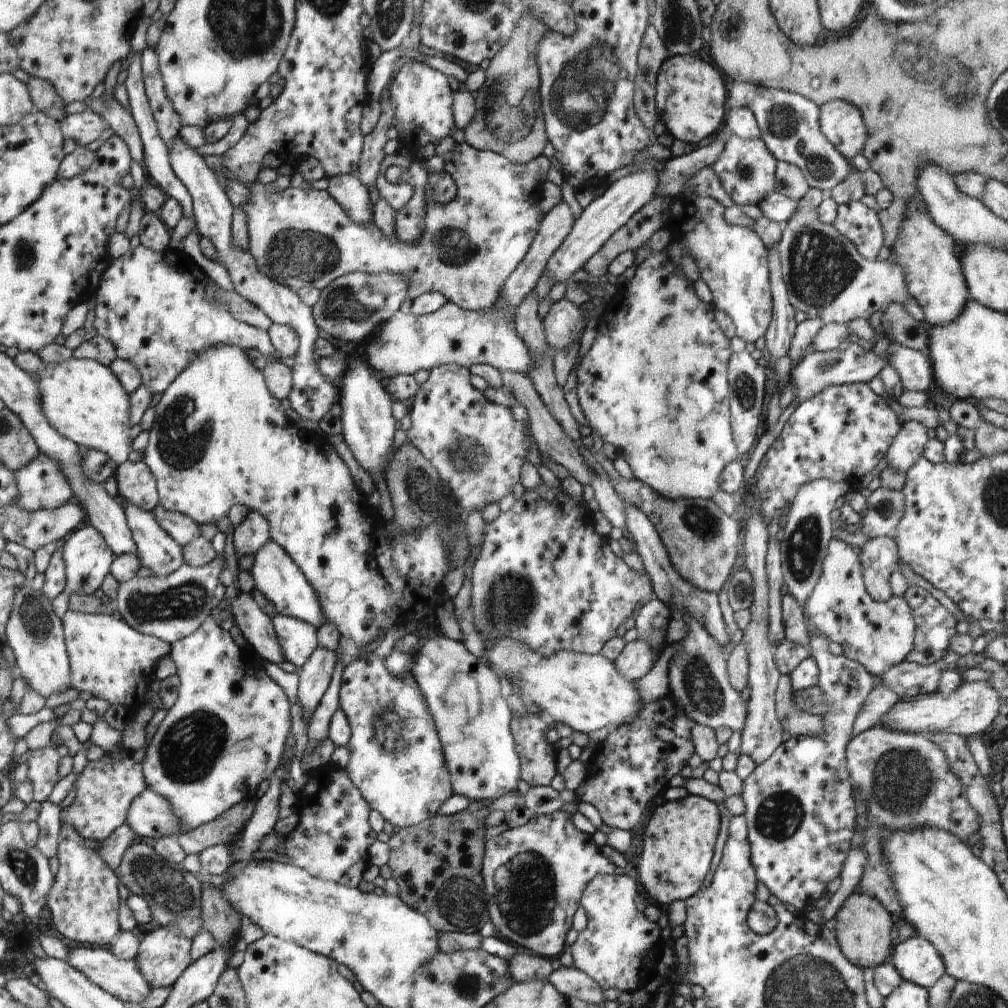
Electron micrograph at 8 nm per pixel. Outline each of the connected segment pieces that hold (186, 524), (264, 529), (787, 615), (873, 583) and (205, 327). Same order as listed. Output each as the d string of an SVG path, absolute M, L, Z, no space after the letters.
M160 504L151 512L154 514L154 518L158 520L158 524L182 547L186 546L190 540L201 536L200 526L188 516L168 512L168 510L162 509Z
M250 511L234 530L234 548L238 557L255 555L270 540L270 524L266 516L255 511Z
M789 593L784 594L781 598L786 641L807 646L811 635L808 624L806 624L806 618L804 618L803 608Z
M893 535L870 538L858 556L862 562L864 586L868 594L877 602L887 602L892 598L890 578L900 569L900 554Z
M142 245L131 248L120 258L116 258L105 274L102 288L96 299L96 320L94 328L100 336L112 340L116 354L123 360L134 362L142 374L142 384L153 394L163 394L169 387L201 356L213 346L238 346L243 350L256 349L268 354L285 366L293 368L295 356L280 358L266 331L234 319L226 304L218 304L217 296L221 290L194 260L184 251L168 247L163 252L152 252Z

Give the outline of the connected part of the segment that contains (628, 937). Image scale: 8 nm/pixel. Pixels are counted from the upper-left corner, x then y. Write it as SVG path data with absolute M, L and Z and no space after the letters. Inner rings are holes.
M598 874L584 890L579 903L586 910L588 926L567 950L574 957L573 966L603 990L614 988L632 994L642 991L660 960L661 929L636 908L637 886L628 874Z

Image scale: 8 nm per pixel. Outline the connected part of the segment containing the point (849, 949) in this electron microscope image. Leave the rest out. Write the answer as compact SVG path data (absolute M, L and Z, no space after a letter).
M856 889L856 892L852 892L846 898L846 902L842 904L835 919L835 930L840 951L851 964L861 969L875 969L890 960L895 945L890 933L892 934L892 927L896 921L892 920L891 914L876 898L866 894L866 890Z

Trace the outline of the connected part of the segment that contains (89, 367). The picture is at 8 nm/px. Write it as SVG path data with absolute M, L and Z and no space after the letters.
M75 357L43 365L31 372L41 384L42 403L48 421L78 446L106 454L112 463L122 466L133 452L130 420L130 394L122 388L108 366L91 359Z

